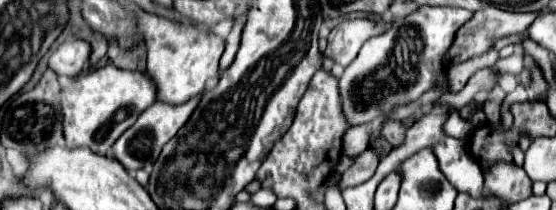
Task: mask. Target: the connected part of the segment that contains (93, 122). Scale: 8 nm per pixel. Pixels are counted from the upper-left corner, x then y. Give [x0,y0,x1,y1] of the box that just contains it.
[60,65,156,155]

